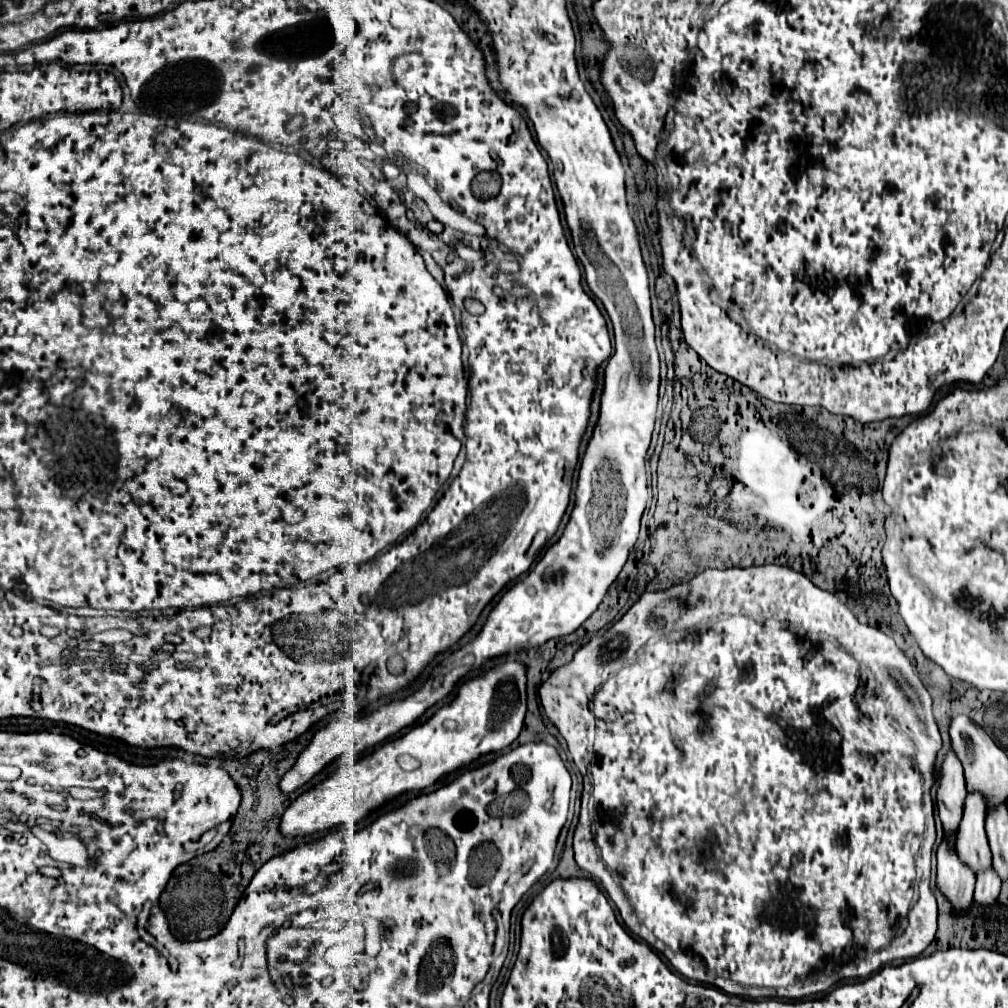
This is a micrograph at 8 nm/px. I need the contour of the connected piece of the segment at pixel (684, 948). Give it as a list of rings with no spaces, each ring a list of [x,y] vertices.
[[[761,565],[761,567],[749,567],[749,569],[739,569],[739,567],[705,569],[703,573],[695,575],[687,583],[679,583],[679,585],[673,585],[663,591],[645,591],[615,625],[611,625],[601,637],[591,639],[589,643],[579,647],[573,655],[573,661],[569,661],[567,665],[561,665],[559,669],[555,669],[551,673],[551,677],[539,689],[539,699],[545,709],[545,715],[557,725],[559,733],[565,737],[575,766],[585,779],[588,779],[589,765],[591,765],[593,793],[589,793],[589,801],[593,795],[593,803],[591,805],[587,803],[587,807],[583,807],[581,821],[579,821],[579,825],[575,829],[575,837],[573,837],[579,869],[585,871],[593,881],[597,879],[597,883],[605,889],[609,899],[617,905],[625,927],[633,935],[647,941],[647,945],[651,945],[655,951],[663,953],[669,959],[669,963],[673,965],[673,969],[677,969],[685,979],[701,983],[701,985],[711,985],[711,987],[717,987],[729,995],[739,995],[739,997],[801,999],[801,997],[809,997],[809,995],[827,991],[831,985],[835,985],[841,979],[869,977],[871,973],[879,971],[885,963],[891,963],[895,959],[913,959],[913,957],[921,955],[927,949],[927,945],[933,941],[935,931],[937,931],[937,901],[935,901],[935,893],[930,885],[931,869],[929,867],[931,865],[929,863],[931,863],[935,843],[935,823],[932,798],[929,798],[927,793],[933,783],[933,765],[935,765],[935,755],[941,749],[941,735],[934,715],[931,713],[931,695],[927,693],[921,679],[913,673],[909,659],[903,655],[903,651],[895,645],[895,641],[891,637],[877,631],[875,627],[859,623],[857,617],[835,595],[815,587],[803,573],[799,573],[791,567],[783,567],[783,565]]]

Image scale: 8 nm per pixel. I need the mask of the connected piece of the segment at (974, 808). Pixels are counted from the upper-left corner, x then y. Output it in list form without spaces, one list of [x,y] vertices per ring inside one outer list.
[[[967,791],[957,831],[957,851],[975,873],[991,865],[991,849],[985,835],[985,797],[979,791]]]

